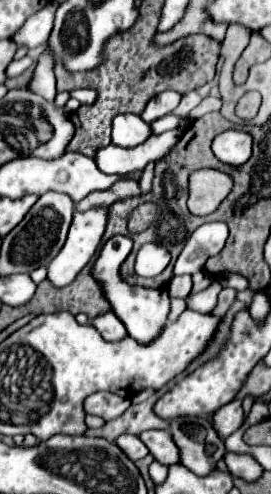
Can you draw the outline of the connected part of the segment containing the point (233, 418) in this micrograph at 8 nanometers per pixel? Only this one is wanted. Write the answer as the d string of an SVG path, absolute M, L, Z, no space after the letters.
M234 399L226 407L220 407L214 413L214 429L224 439L230 433L234 433L238 427L242 427L242 415L244 415L242 401L240 399Z

